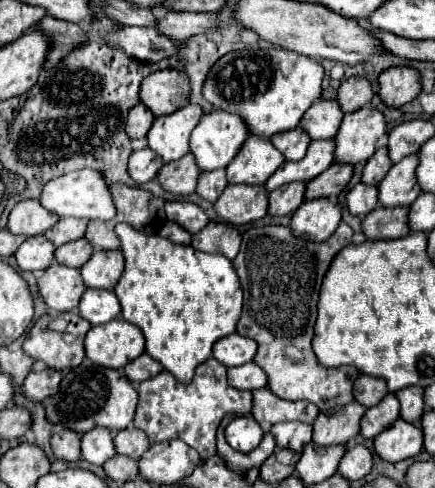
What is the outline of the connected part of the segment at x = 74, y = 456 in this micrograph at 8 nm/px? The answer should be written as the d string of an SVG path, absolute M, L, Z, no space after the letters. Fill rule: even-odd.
M61 429L51 437L51 451L53 451L55 459L73 465L79 459L79 443L81 443L79 433Z

